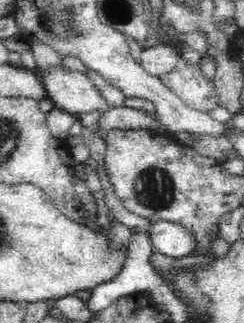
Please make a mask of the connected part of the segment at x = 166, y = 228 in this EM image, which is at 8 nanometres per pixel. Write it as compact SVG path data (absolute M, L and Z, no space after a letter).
M152 222L146 228L150 236L150 244L156 254L166 254L168 258L186 258L188 254L196 254L198 244L194 236L184 230L184 226L174 222Z

